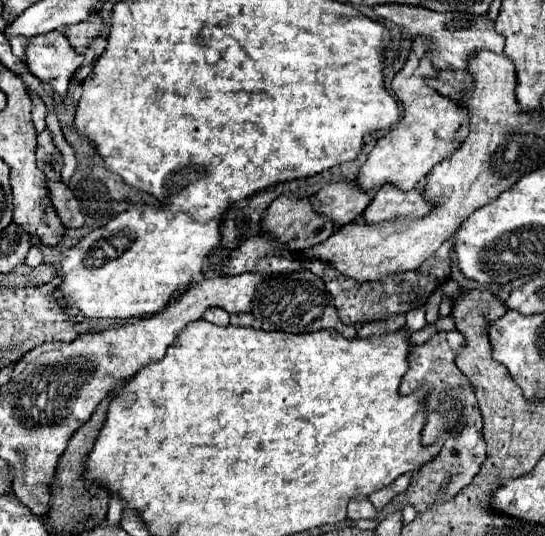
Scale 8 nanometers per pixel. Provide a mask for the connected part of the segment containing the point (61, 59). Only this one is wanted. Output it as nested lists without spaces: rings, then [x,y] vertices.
[[[54,30],[30,40],[26,64],[30,72],[42,80],[42,84],[66,98],[70,80],[82,64],[82,56],[70,46],[62,32]]]

